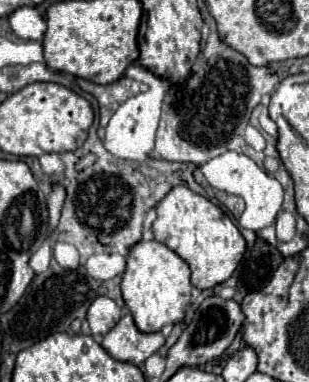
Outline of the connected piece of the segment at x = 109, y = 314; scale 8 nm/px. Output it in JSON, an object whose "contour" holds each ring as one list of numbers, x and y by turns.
{"contour":[[103,295,97,297,87,311,87,321,89,321,89,327,91,327,91,335,109,333,119,319,121,319,121,309,115,305,113,299,103,297]]}

